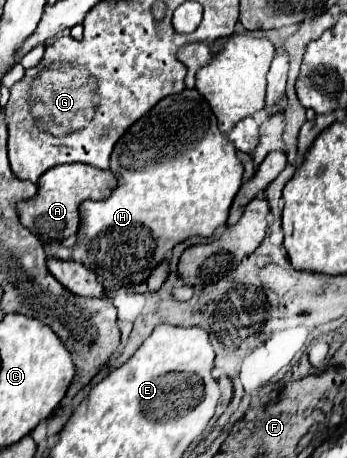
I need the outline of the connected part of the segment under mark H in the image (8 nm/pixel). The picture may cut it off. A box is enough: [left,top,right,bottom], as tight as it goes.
[70,89,244,287]

